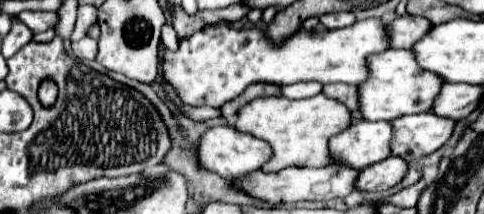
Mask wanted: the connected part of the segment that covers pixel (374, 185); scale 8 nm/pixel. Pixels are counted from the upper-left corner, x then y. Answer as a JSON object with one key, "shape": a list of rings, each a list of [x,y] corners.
{"shape":[[[400,157],[384,159],[382,163],[374,163],[366,167],[366,171],[360,171],[356,179],[356,189],[360,191],[386,191],[394,187],[408,171],[408,163]]]}

